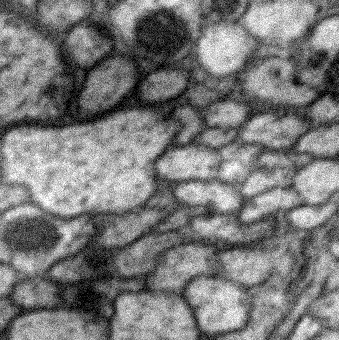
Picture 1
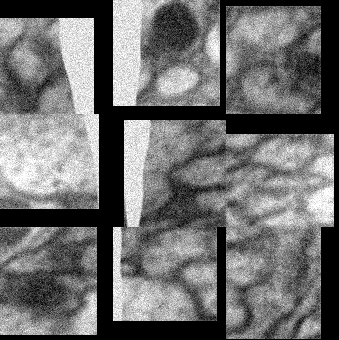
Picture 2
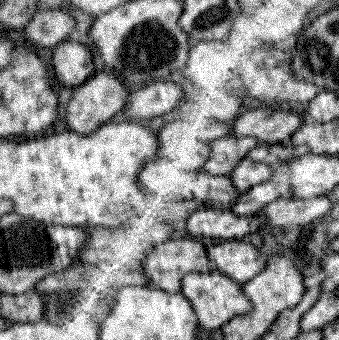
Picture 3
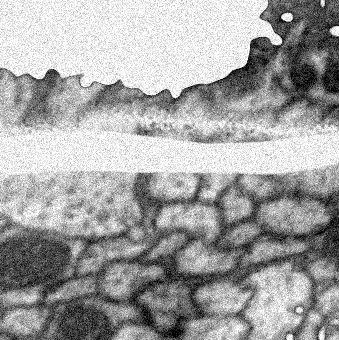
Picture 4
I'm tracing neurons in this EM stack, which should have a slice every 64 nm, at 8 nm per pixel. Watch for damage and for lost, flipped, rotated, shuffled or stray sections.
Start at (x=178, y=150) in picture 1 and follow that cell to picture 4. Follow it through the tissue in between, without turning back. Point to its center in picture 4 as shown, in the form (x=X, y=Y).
(x=177, y=182)

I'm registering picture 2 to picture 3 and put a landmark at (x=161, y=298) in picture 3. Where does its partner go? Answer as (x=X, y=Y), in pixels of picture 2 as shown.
(x=150, y=288)

